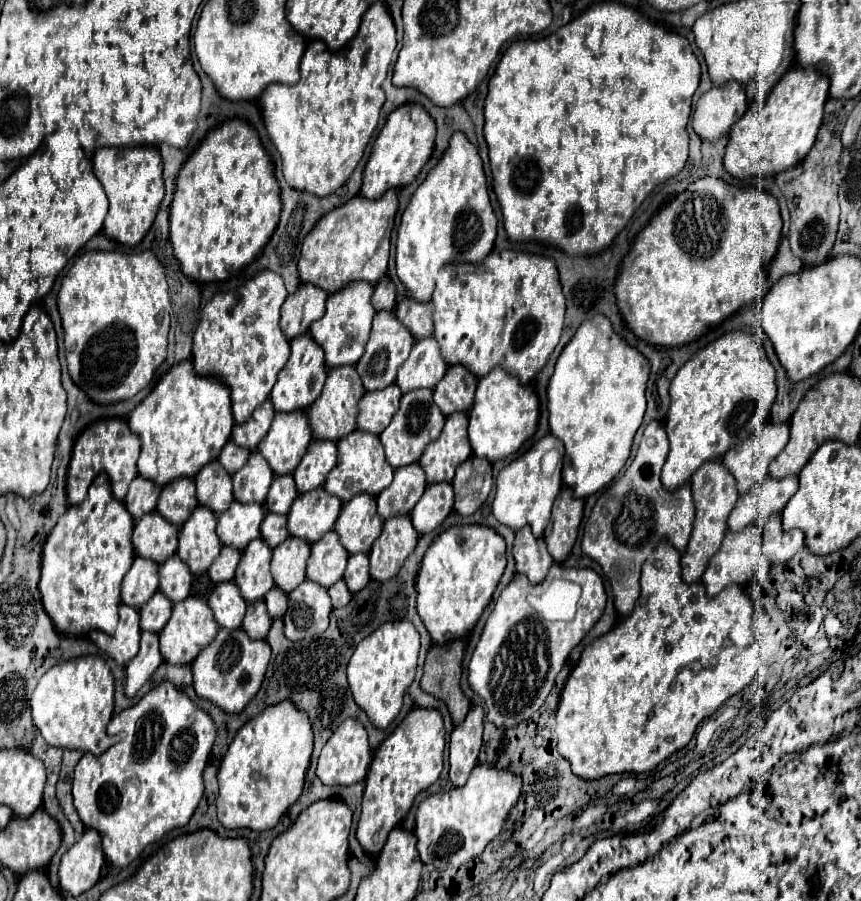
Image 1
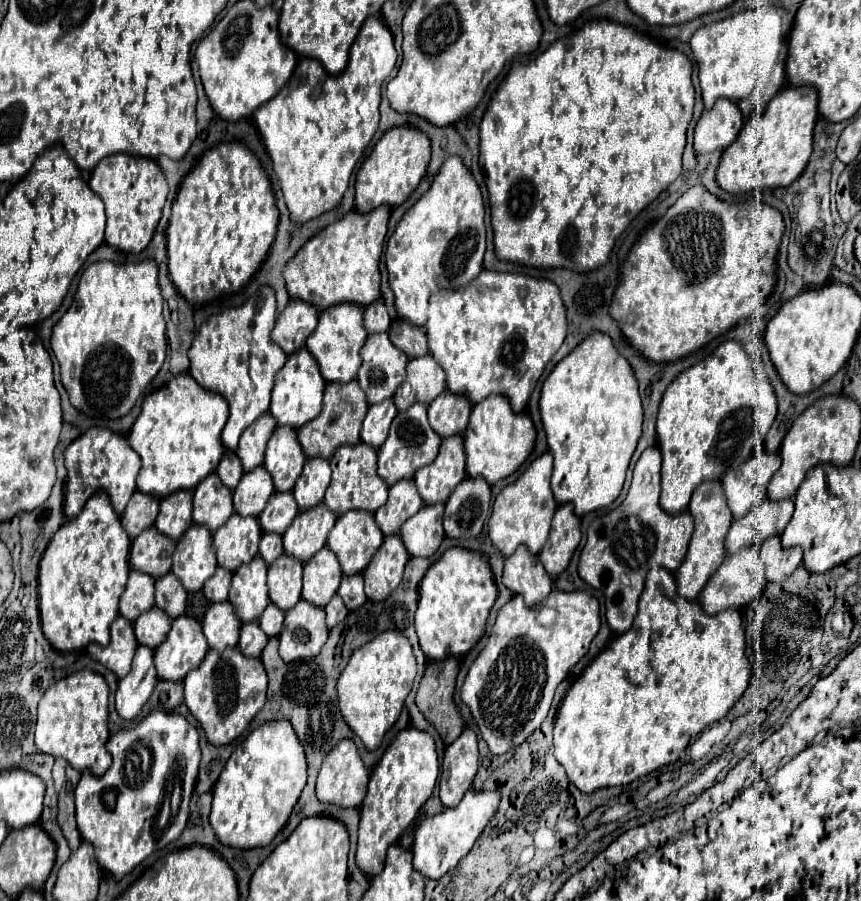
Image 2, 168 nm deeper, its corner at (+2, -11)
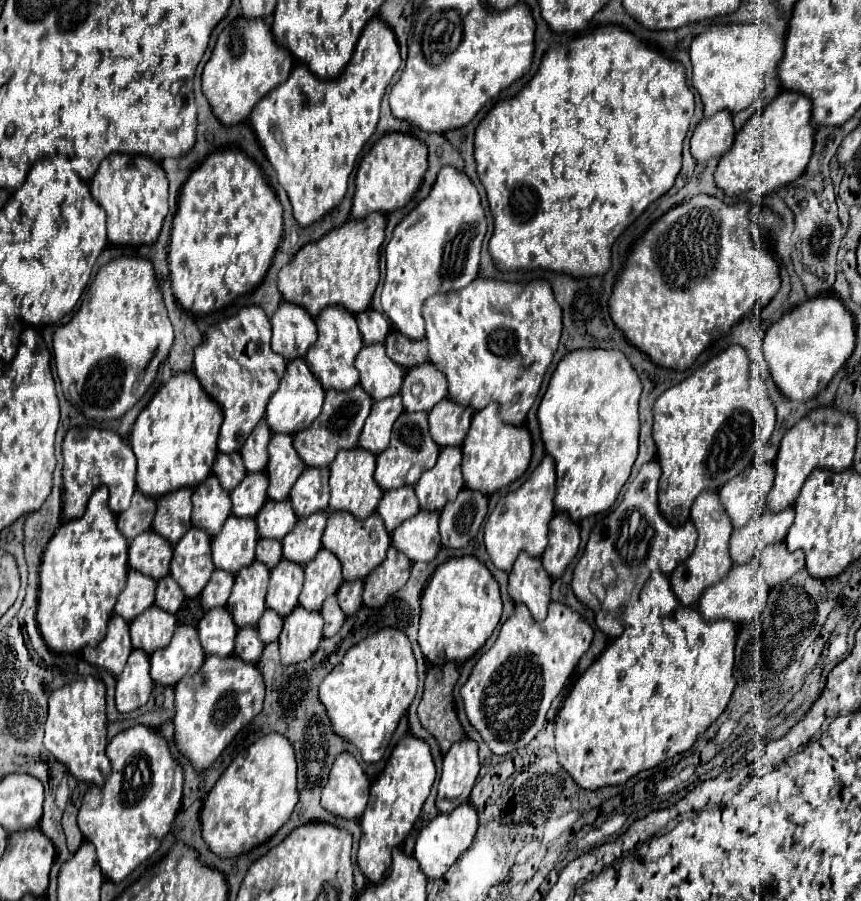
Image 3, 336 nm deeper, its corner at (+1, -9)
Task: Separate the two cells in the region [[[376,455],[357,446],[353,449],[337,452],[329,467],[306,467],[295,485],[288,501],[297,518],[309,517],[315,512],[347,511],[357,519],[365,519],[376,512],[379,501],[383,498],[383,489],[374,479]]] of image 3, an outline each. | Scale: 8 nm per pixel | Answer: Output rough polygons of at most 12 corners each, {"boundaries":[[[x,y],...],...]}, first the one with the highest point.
{"boundaries":[[[357,446],[337,452],[330,510],[357,519],[376,512],[383,489],[376,455]],[[306,467],[288,501],[297,518],[330,510],[330,469]]]}

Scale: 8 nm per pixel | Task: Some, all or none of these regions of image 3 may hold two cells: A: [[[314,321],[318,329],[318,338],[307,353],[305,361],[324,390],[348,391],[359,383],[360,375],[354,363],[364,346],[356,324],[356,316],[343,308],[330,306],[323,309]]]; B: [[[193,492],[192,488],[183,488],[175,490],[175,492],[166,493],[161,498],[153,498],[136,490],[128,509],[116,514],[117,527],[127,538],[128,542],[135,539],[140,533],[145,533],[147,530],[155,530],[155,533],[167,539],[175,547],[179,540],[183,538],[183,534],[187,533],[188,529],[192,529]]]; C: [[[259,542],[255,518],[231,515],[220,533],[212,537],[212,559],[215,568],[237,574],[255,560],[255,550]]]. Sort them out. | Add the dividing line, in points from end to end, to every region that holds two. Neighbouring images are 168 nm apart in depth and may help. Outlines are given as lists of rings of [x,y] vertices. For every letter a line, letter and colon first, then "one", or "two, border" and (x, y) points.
A: one
B: two, border (156, 498), (155, 512), (151, 523), (152, 529)
C: one

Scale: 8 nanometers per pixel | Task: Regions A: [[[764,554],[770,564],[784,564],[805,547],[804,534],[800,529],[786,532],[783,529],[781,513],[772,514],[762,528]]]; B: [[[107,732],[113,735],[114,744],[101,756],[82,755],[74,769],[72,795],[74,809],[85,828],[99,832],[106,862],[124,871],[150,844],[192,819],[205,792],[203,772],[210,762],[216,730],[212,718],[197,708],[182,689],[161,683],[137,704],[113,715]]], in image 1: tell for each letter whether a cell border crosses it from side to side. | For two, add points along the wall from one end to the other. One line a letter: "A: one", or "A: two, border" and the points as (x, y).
A: one
B: one

